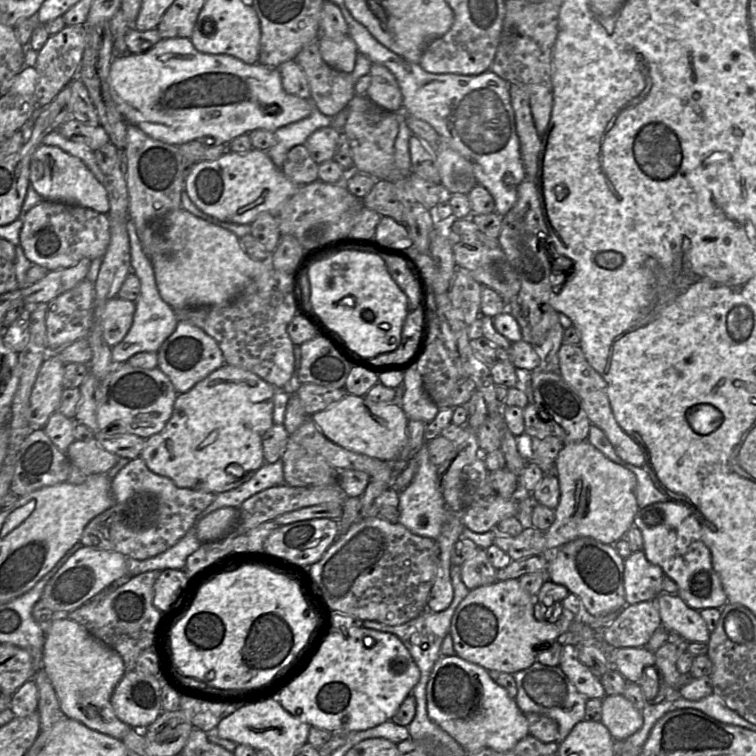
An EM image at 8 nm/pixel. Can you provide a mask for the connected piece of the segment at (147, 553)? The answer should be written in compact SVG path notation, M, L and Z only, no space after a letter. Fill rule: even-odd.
M140 457L130 460L111 479L111 491L114 505L86 525L80 543L84 547L121 553L137 561L155 557L174 546L216 495L202 490L179 488L171 479L152 472Z

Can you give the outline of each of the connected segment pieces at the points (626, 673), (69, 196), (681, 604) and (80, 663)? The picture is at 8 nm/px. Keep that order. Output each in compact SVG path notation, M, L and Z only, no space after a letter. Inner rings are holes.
M645 647L610 648L609 663L627 682L638 684L643 669L655 665L655 655Z
M41 144L30 159L30 185L43 200L77 205L108 215L109 202L105 187L77 157L58 147Z
M662 593L655 600L667 631L677 632L689 643L708 644L711 633L698 610L689 607L679 595Z
M54 616L54 619L44 626L42 668L51 681L63 714L90 729L122 740L131 727L117 718L110 702L114 688L126 672L120 654L92 636L82 625L66 616Z

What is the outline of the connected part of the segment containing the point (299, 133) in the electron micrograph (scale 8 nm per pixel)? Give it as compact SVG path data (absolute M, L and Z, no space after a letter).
M314 105L311 114L296 123L279 128L273 133L273 145L266 152L273 163L282 170L287 153L297 145L303 145L316 130L331 125L331 117L322 114Z

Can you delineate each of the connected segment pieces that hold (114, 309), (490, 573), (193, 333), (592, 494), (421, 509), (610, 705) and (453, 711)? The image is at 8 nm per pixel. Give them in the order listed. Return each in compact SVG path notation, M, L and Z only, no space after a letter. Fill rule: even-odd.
M118 297L106 302L100 315L102 336L110 347L119 344L130 330L136 303Z
M477 546L476 554L461 566L461 579L470 591L497 581L496 570L488 560L485 549Z
M186 321L178 322L175 331L164 341L157 354L157 368L170 379L178 394L188 392L198 382L225 364L224 355L216 340L201 328Z
M586 440L563 446L554 473L559 481L560 499L554 509L554 522L544 533L549 553L582 537L603 544L625 538L639 510L635 496L637 478L633 472L611 461Z
M427 442L422 445L421 449L415 455L418 461L418 470L410 484L399 492L399 521L398 523L406 527L410 532L422 537L437 539L441 533L443 524L451 518L452 515L459 515L450 511L445 504L441 490L441 481L438 475L437 466L429 460ZM425 516L427 523L424 526L419 524L419 517Z
M605 695L602 699L600 722L614 741L623 741L636 733L643 724L642 712L621 695Z
M457 655L440 657L426 686L429 718L453 737L469 753L482 749L511 750L529 735L528 721L515 699L496 684L483 667Z

